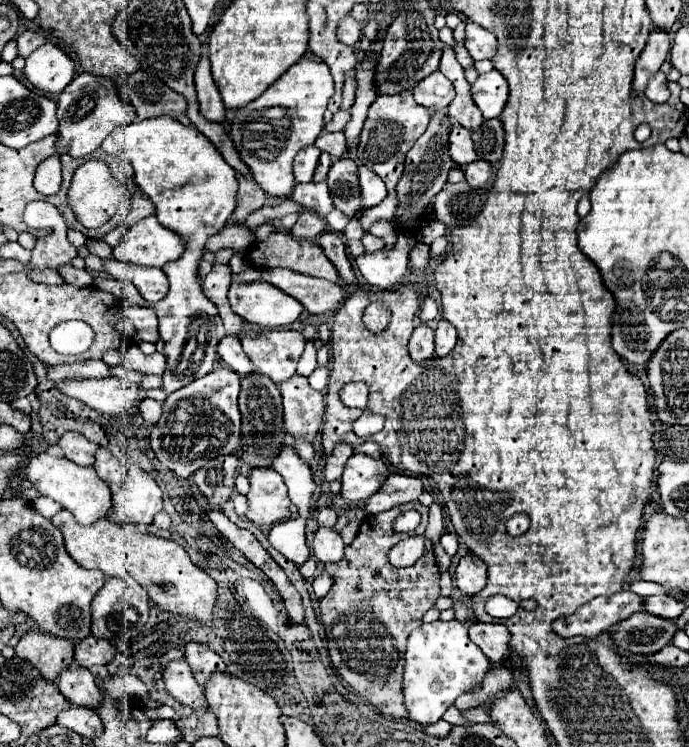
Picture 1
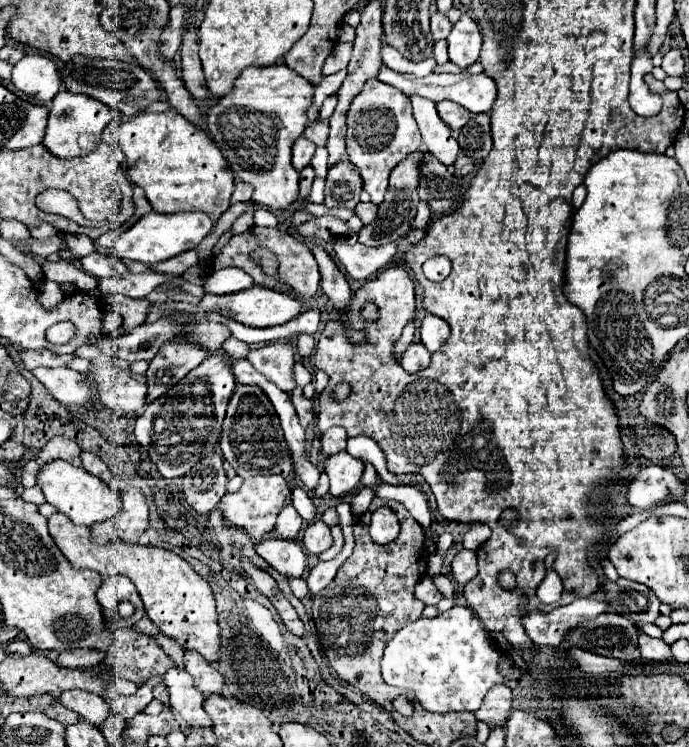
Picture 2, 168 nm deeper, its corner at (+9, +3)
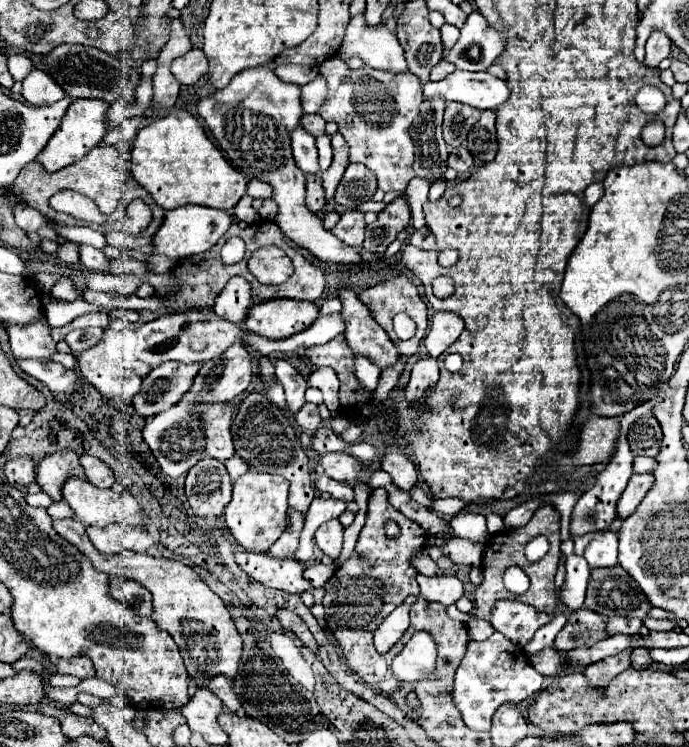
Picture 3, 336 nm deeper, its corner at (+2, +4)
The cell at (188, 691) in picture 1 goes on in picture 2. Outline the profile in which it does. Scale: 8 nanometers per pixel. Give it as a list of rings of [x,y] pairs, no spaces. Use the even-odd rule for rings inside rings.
[[[172,668],[164,676],[164,684],[168,686],[170,692],[170,702],[168,702],[170,708],[174,708],[188,726],[212,728],[212,720],[202,708],[206,696],[200,694],[200,690],[196,690],[192,676],[188,672]]]

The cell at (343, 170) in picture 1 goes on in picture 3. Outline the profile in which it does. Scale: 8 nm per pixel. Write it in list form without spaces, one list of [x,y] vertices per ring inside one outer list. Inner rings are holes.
[[[351,163],[345,169],[343,179],[339,181],[339,187],[337,187],[333,199],[335,199],[335,203],[339,203],[347,209],[355,209],[357,205],[369,201],[375,191],[377,191],[375,175],[365,165]]]

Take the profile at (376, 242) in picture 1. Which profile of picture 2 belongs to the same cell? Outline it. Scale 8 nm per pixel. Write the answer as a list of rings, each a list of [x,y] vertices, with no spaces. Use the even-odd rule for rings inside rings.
[[[416,150],[414,154],[410,154],[404,162],[400,162],[392,174],[390,174],[390,188],[386,192],[386,198],[384,202],[380,204],[378,208],[378,214],[374,218],[372,224],[368,226],[362,226],[362,230],[358,232],[358,242],[364,244],[364,246],[384,246],[388,242],[394,242],[402,236],[408,234],[410,230],[410,222],[414,220],[416,216],[416,206],[418,206],[418,178],[420,178],[420,172],[418,172],[418,166],[420,166],[420,160],[422,160],[422,152]]]

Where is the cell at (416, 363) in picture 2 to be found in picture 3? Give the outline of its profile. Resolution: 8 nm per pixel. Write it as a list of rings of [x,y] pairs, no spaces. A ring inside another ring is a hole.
[[[425,355],[421,357],[411,371],[411,379],[407,383],[407,401],[423,401],[425,391],[429,391],[439,379],[437,359]]]

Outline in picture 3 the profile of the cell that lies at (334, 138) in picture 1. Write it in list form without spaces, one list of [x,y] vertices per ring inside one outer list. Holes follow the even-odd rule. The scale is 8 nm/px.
[[[303,115],[301,119],[301,127],[311,133],[313,137],[325,135],[325,119],[321,115]]]

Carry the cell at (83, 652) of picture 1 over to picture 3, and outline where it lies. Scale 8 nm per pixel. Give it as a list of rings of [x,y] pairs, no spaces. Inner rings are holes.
[[[77,655],[71,659],[59,659],[57,673],[67,673],[67,675],[75,675],[79,679],[87,679],[87,677],[95,675],[95,669],[93,669],[93,663],[89,657]]]

